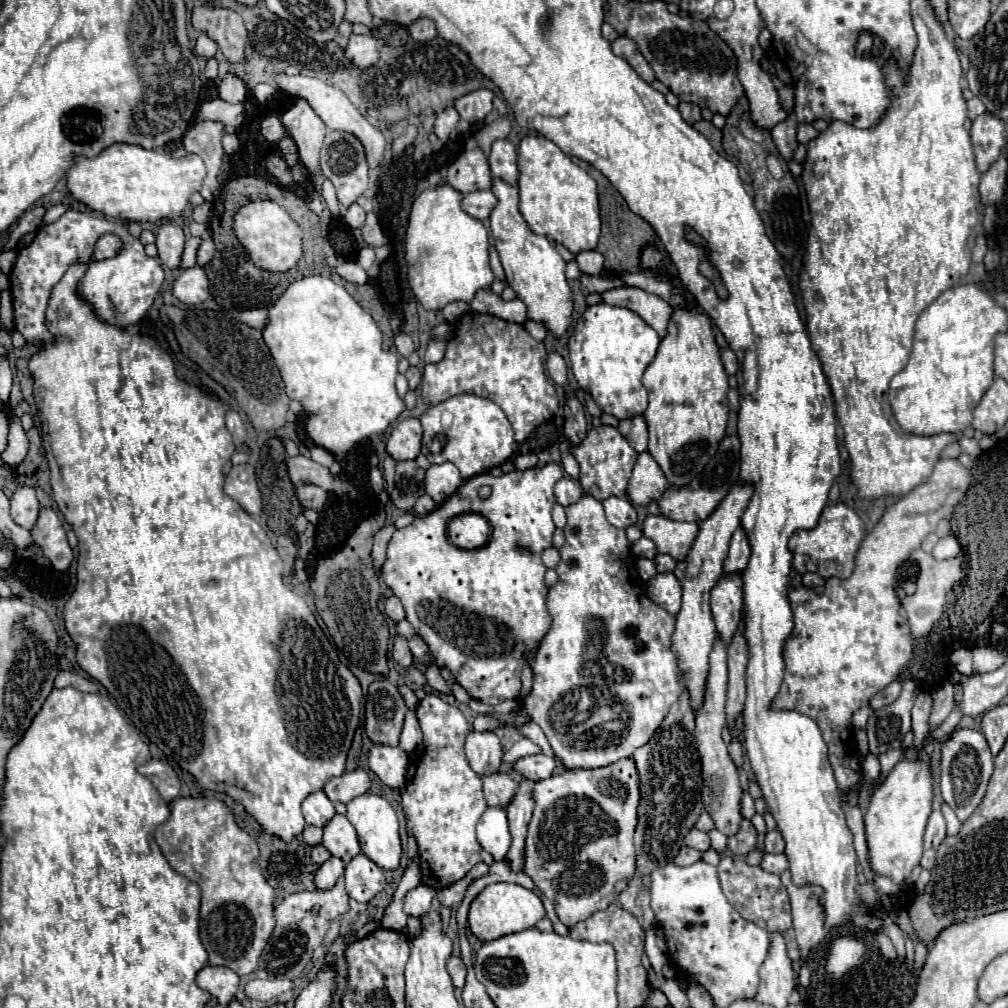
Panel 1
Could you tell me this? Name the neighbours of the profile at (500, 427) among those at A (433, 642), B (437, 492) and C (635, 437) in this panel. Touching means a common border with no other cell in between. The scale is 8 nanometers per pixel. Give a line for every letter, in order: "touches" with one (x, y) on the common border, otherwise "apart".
A: touches (475, 475)
B: touches (453, 465)
C: apart

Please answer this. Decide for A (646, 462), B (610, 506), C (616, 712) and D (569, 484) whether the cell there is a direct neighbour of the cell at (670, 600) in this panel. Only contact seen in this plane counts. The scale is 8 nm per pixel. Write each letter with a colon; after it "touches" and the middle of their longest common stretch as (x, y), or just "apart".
A: apart
B: apart
C: touches (655, 602)
D: apart

